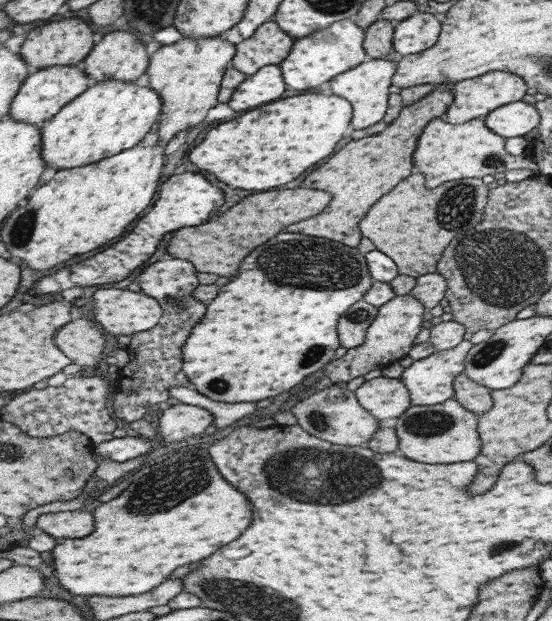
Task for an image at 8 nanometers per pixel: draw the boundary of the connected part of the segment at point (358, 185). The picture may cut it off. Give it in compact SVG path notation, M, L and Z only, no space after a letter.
M437 85L419 100L403 106L399 114L381 132L349 142L345 148L335 152L335 156L331 156L331 160L325 166L309 174L303 182L303 186L307 188L331 192L333 194L331 208L327 208L315 218L303 220L299 224L291 224L291 228L285 228L285 232L311 234L311 236L336 240L357 248L363 238L359 230L359 222L367 216L367 208L379 196L387 194L399 180L411 174L411 154L415 150L417 136L423 132L423 126L427 124L427 120L445 114L452 100L451 85Z

